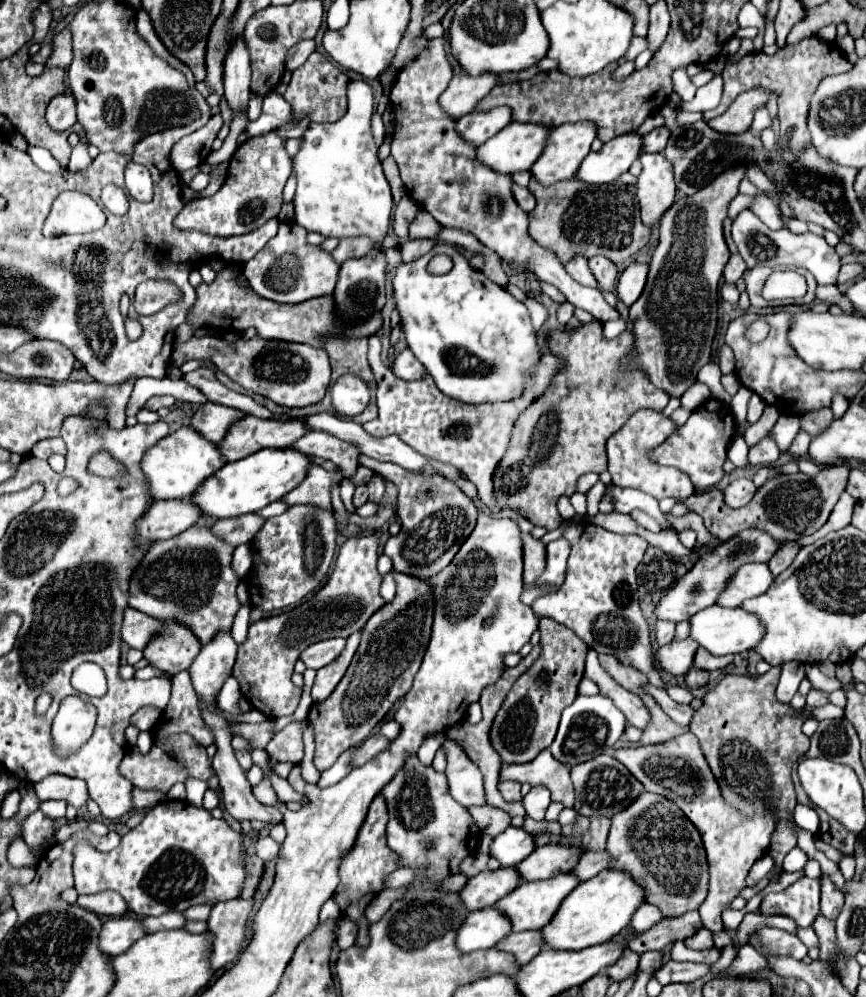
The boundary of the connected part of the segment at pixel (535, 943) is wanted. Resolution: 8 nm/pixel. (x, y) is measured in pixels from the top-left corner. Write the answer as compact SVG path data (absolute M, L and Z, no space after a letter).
M533 930L533 932L513 932L509 936L505 936L501 942L497 942L497 950L509 952L515 956L515 962L519 966L523 966L525 962L529 962L529 958L537 956L539 950L543 948L543 940L541 940L541 932Z

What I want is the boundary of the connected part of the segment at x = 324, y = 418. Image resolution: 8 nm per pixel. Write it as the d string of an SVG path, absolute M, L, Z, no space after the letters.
M319 412L319 414L311 414L311 416L303 416L301 420L305 422L305 426L307 426L309 430L321 430L321 432L329 432L329 434L333 434L333 436L341 436L343 442L353 444L361 454L365 454L365 456L369 456L369 458L375 458L375 460L381 460L381 462L393 462L393 464L399 464L399 466L403 466L405 470L411 470L411 472L417 472L419 468L431 464L431 466L437 468L443 476L447 476L447 478L451 478L451 480L453 480L453 478L461 478L461 474L459 474L453 466L427 460L425 456L421 456L419 452L415 452L411 446L403 444L397 436L373 438L373 436L369 436L369 434L363 430L363 426L359 426L359 424L355 424L355 422L351 422L351 420L341 420L341 418L337 418L335 414L329 414L329 412Z

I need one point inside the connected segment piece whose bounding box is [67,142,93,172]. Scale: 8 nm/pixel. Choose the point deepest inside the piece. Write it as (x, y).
(80, 159)

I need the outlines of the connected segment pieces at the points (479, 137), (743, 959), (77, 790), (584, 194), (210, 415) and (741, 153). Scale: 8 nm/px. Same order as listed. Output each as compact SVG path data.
M501 106L489 112L471 112L463 116L461 120L457 120L455 130L465 142L481 146L509 122L511 122L511 110L507 106Z
M747 944L739 950L737 957L727 969L727 975L736 977L738 975L760 973L765 969L771 971L767 960L750 944Z
M53 774L53 776L37 782L35 792L37 792L39 800L51 800L51 798L65 800L67 804L71 804L77 810L89 800L87 786L83 780L61 776L61 774Z
M535 178L529 184L531 194L537 200L535 210L529 212L529 236L553 252L561 264L569 262L573 256L605 256L615 264L623 264L629 256L647 246L651 230L641 222L637 210L635 186L611 182L611 184L587 184L571 178L567 182L557 182L549 188L541 186Z
M205 402L191 416L189 426L193 426L193 430L197 430L209 442L217 444L217 442L221 442L227 428L237 418L243 418L243 414L239 410L233 410L233 408L227 408L227 406L221 406L221 404L213 404L213 402Z
M695 122L679 126L671 132L671 138L665 148L667 160L671 160L675 170L675 182L677 188L683 194L695 194L701 188L705 188L713 178L723 174L725 170L733 166L765 166L769 160L767 150L763 148L759 136L753 136L751 132L743 134L721 134L707 126L707 122Z

